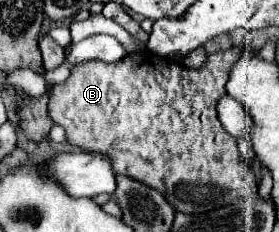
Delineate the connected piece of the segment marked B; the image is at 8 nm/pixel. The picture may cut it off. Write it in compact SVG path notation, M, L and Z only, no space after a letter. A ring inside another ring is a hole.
M240 49L212 53L204 69L186 69L176 61L160 59L150 51L130 53L118 63L90 61L76 65L66 83L54 85L50 95L50 115L62 125L70 145L90 153L104 153L112 159L118 175L132 177L156 191L180 213L206 213L216 207L248 199L258 191L254 171L240 159L236 139L218 121L216 103L226 95L226 81Z

